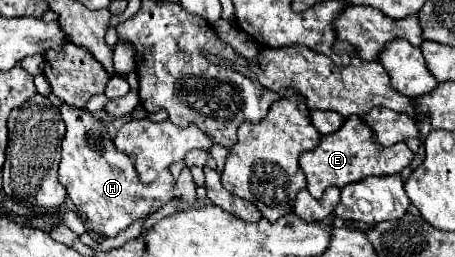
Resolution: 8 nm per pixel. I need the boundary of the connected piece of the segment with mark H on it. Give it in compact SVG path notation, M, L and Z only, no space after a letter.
M64 104L60 112L66 122L66 136L62 142L58 178L90 232L116 236L132 222L148 218L164 204L174 200L174 178L170 170L162 172L162 184L144 184L134 168L134 160L114 148L104 124L96 120L94 114L70 108L68 104Z

